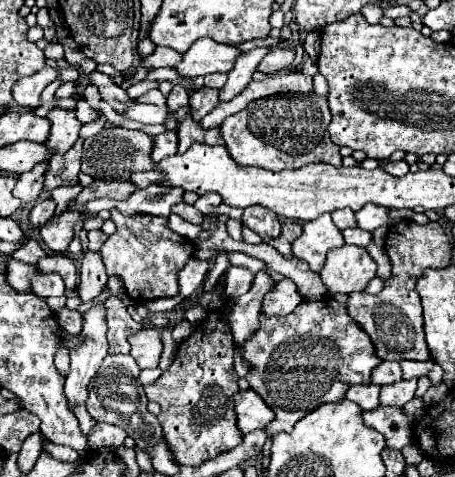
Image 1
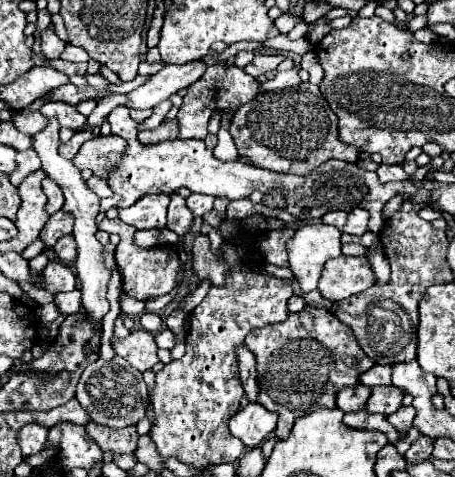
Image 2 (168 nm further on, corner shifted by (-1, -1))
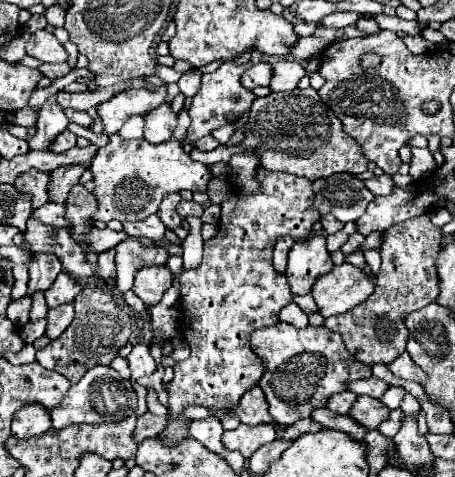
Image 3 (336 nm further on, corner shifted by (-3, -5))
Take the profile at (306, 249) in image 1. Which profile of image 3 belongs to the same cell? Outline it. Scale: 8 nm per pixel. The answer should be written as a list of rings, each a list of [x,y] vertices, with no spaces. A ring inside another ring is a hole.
[[[311,236],[295,242],[289,252],[287,280],[293,294],[309,294],[313,282],[333,268],[331,254],[325,248],[323,236]]]

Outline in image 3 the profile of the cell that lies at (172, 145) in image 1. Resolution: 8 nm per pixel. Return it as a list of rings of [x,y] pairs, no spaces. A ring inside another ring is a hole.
[[[163,104],[157,106],[155,110],[151,110],[151,114],[145,114],[145,140],[151,144],[159,144],[171,138],[173,128],[178,123],[178,114],[171,110],[171,104]]]

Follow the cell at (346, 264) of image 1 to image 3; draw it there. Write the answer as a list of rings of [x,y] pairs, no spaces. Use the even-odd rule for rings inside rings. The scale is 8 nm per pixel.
[[[345,262],[341,266],[335,266],[329,274],[319,276],[311,294],[321,308],[321,316],[329,318],[329,316],[335,316],[335,314],[343,314],[343,312],[355,308],[357,304],[365,302],[367,296],[373,292],[373,288],[375,288],[375,280],[369,280],[359,268]]]

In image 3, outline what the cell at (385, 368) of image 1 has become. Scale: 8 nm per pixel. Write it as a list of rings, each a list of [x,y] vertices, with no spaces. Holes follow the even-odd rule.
[[[375,376],[365,378],[365,380],[351,382],[351,384],[347,386],[347,390],[355,392],[357,396],[359,396],[359,394],[367,394],[367,396],[371,396],[371,398],[381,398],[381,396],[383,396],[383,392],[385,392],[387,388],[389,388],[389,386],[387,386],[383,380],[375,378]]]

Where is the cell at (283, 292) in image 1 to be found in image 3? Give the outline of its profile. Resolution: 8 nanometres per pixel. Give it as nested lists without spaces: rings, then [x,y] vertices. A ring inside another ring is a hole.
[[[259,168],[255,172],[259,180],[259,190],[255,194],[245,194],[241,190],[233,190],[231,196],[221,202],[221,220],[217,224],[217,234],[205,242],[203,262],[197,270],[183,270],[179,280],[179,308],[183,312],[183,338],[191,348],[191,356],[185,362],[175,366],[175,376],[169,382],[169,426],[161,432],[161,440],[167,446],[175,446],[183,438],[187,438],[189,420],[181,416],[181,412],[195,404],[207,406],[213,414],[225,414],[233,408],[239,398],[259,384],[263,376],[263,362],[249,348],[249,336],[257,328],[275,326],[279,322],[279,310],[293,302],[293,294],[289,290],[285,274],[279,274],[271,266],[271,252],[275,240],[279,236],[299,236],[299,240],[311,234],[313,224],[321,218],[313,208],[313,188],[305,178],[295,178],[287,172],[269,172]]]

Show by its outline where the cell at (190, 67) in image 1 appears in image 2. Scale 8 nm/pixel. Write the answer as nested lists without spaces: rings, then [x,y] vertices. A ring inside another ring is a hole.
[[[203,60],[189,62],[183,66],[169,66],[165,64],[157,74],[153,74],[143,86],[135,88],[129,94],[129,108],[155,108],[159,102],[167,100],[169,94],[191,86],[197,82],[207,70],[207,64]]]

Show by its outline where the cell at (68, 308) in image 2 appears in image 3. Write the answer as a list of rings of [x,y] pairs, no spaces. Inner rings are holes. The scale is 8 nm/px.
[[[63,304],[57,306],[53,310],[49,310],[47,314],[47,336],[53,342],[55,338],[59,338],[63,334],[63,330],[67,330],[67,326],[73,320],[73,304]]]

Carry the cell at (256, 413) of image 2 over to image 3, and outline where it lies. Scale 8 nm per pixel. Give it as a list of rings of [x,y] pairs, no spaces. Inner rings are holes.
[[[239,424],[239,428],[231,430],[231,432],[223,432],[221,442],[227,450],[237,450],[243,454],[245,460],[251,458],[251,454],[263,446],[269,444],[277,438],[275,426],[273,424],[259,424],[259,426],[247,426],[247,424]]]

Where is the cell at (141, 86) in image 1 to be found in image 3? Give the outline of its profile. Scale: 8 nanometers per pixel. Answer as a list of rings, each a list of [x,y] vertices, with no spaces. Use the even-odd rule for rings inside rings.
[[[53,202],[35,210],[33,216],[39,218],[43,224],[49,224],[49,226],[65,226],[65,228],[71,226],[71,222],[67,222],[67,218],[65,218],[65,206],[57,206]]]

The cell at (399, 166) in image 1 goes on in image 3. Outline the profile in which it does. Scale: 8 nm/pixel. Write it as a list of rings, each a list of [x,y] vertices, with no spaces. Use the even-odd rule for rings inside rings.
[[[381,174],[379,178],[375,176],[375,178],[365,180],[365,186],[367,186],[367,190],[371,190],[373,196],[387,196],[387,194],[393,192],[393,186],[395,186],[395,184],[393,184],[391,176]]]

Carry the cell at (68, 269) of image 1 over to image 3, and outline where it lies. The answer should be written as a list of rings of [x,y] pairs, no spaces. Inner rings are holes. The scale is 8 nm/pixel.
[[[61,272],[57,276],[57,280],[53,282],[53,286],[45,292],[45,302],[49,308],[61,306],[61,304],[71,304],[79,292],[81,292],[81,284],[75,278],[71,278],[69,274]]]

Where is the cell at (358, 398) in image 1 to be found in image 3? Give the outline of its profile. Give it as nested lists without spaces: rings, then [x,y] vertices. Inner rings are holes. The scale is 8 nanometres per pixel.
[[[345,390],[345,392],[341,392],[341,394],[335,394],[335,396],[331,396],[327,402],[325,402],[325,408],[329,408],[331,412],[337,412],[337,414],[347,414],[347,410],[351,408],[351,404],[355,402],[355,394],[353,392],[349,392],[349,390]]]

